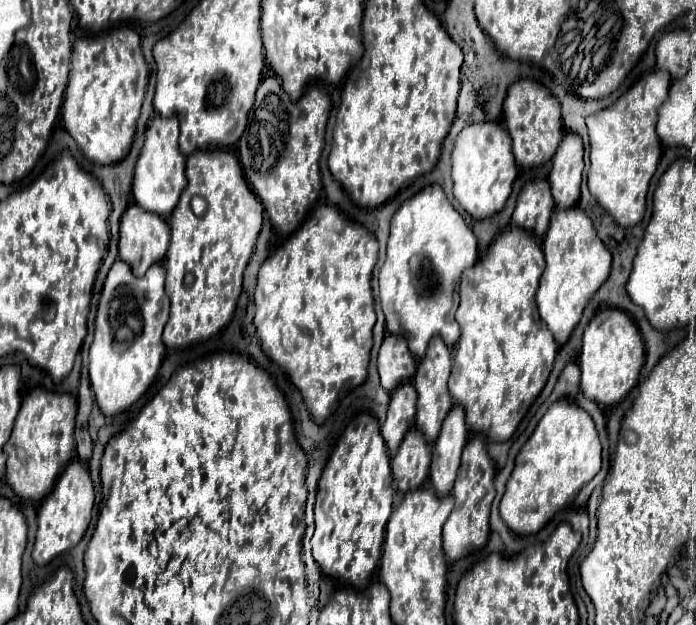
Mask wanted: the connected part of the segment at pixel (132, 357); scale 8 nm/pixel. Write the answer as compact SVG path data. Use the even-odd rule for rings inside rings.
M117 259L107 275L107 281L99 299L99 309L97 309L97 319L95 319L95 339L89 351L91 389L95 393L95 401L99 409L105 415L117 415L121 411L127 411L147 391L147 387L155 379L163 353L165 353L161 333L167 319L169 319L169 295L165 291L163 265L155 263L143 277L135 277L131 273L131 267L123 263L121 259Z

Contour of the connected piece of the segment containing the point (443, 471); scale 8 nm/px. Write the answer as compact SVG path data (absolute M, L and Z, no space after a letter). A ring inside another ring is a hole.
M453 405L449 415L443 421L441 433L433 445L431 459L431 487L439 497L445 497L453 489L453 481L459 469L461 451L467 443L467 425L465 411L461 405Z

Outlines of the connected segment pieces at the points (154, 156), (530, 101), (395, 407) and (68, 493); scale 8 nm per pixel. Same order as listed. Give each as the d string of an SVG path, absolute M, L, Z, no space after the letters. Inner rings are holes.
M155 115L145 133L145 145L137 159L135 179L133 179L133 199L135 203L149 211L157 213L163 219L169 219L181 191L185 189L185 155L179 151L179 119L177 117L159 117Z
M531 79L515 81L507 91L503 113L505 113L505 127L513 139L515 159L523 169L539 167L555 155L565 133L561 125L561 103L541 83Z
M411 381L399 385L391 393L387 419L381 427L381 435L383 435L385 445L391 453L397 451L397 445L401 445L401 437L405 437L405 433L413 427L415 405L417 405L417 391L413 389Z
M73 459L65 471L59 475L55 489L43 499L39 507L39 519L37 519L37 539L33 547L33 561L43 567L57 555L65 553L67 549L73 549L85 535L89 523L91 523L91 513L93 513L93 483L91 477L85 469L85 465L79 459Z

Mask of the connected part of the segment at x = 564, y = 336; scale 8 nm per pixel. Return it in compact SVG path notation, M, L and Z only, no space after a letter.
M579 207L565 211L555 211L547 235L543 237L545 271L537 289L537 307L543 323L553 333L559 345L569 341L571 331L581 319L585 305L591 301L593 293L605 283L611 269L611 253L605 249L591 219Z

